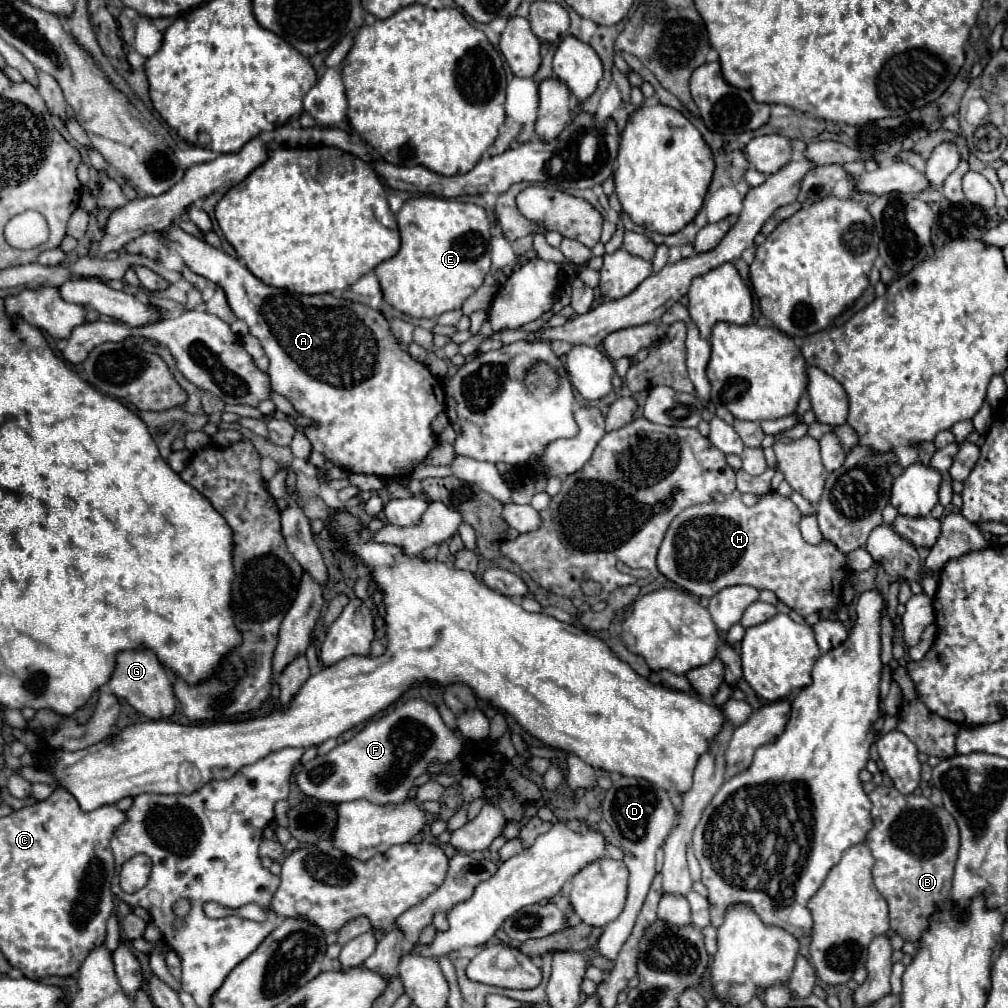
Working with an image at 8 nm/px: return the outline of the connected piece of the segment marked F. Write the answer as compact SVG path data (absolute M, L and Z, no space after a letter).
M410 698L380 720L372 720L352 740L304 764L296 782L306 796L326 802L368 800L376 806L398 806L414 788L414 778L426 772L428 762L452 762L462 748L462 738L446 728L436 706L422 698Z

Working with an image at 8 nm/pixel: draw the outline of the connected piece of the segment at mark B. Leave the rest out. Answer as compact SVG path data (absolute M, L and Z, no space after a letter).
M876 786L870 794L872 800L872 820L874 826L866 836L866 844L872 850L872 856L876 858L876 864L872 868L872 878L876 890L884 896L890 908L890 928L904 940L904 942L916 942L920 934L928 926L928 916L932 914L934 906L950 898L952 888L952 870L956 866L958 850L960 850L960 832L956 826L956 820L942 808L936 808L928 798L924 796L902 796L894 786Z

